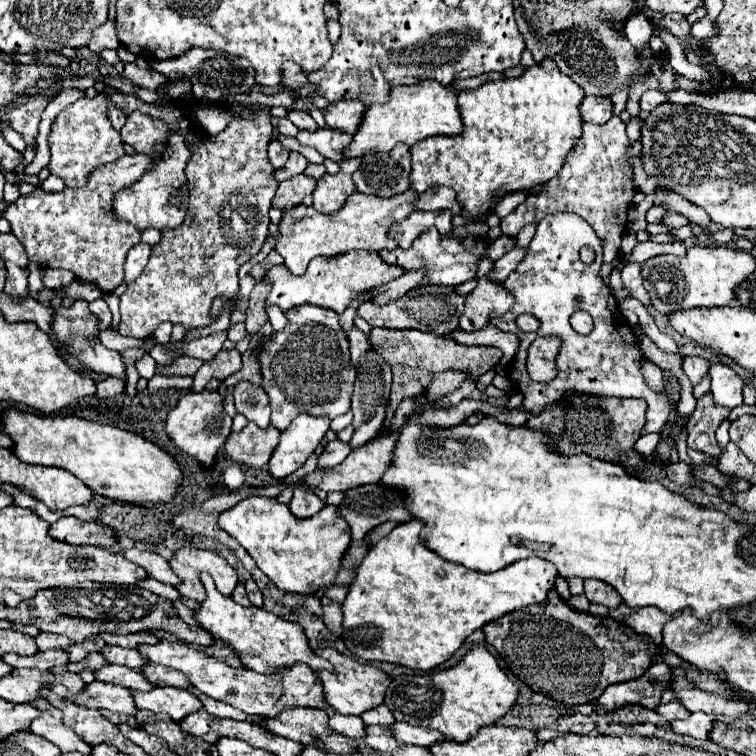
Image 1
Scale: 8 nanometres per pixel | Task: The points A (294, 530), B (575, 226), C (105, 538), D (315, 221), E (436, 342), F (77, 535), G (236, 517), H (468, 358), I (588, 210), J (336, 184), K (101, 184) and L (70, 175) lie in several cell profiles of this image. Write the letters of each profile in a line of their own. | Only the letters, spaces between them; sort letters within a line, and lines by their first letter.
A G
B
C F
D
E H
I
J
K
L

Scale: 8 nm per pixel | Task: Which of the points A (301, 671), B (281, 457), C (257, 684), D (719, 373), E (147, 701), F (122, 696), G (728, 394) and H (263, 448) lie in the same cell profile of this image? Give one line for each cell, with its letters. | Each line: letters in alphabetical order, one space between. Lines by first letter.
A C
B
D G
E
F
H

